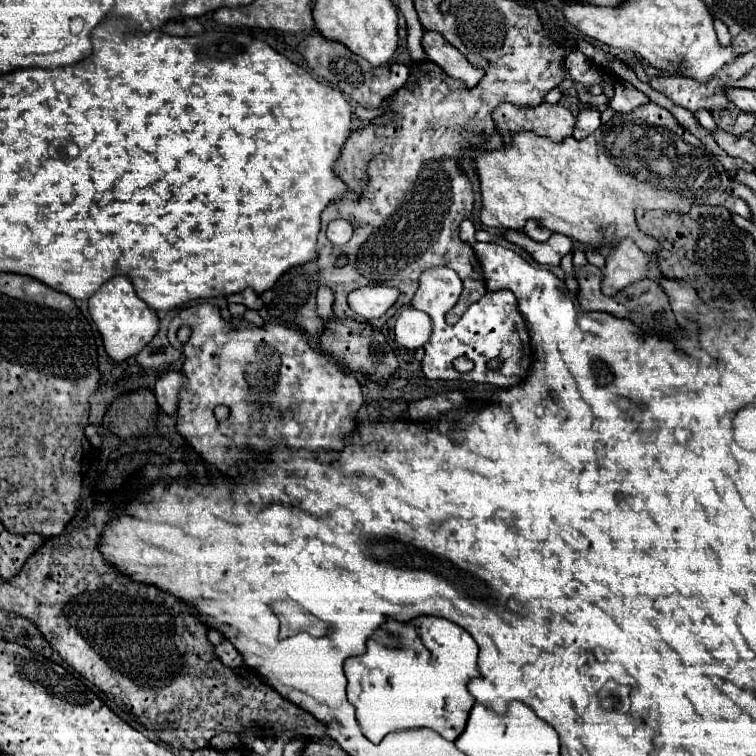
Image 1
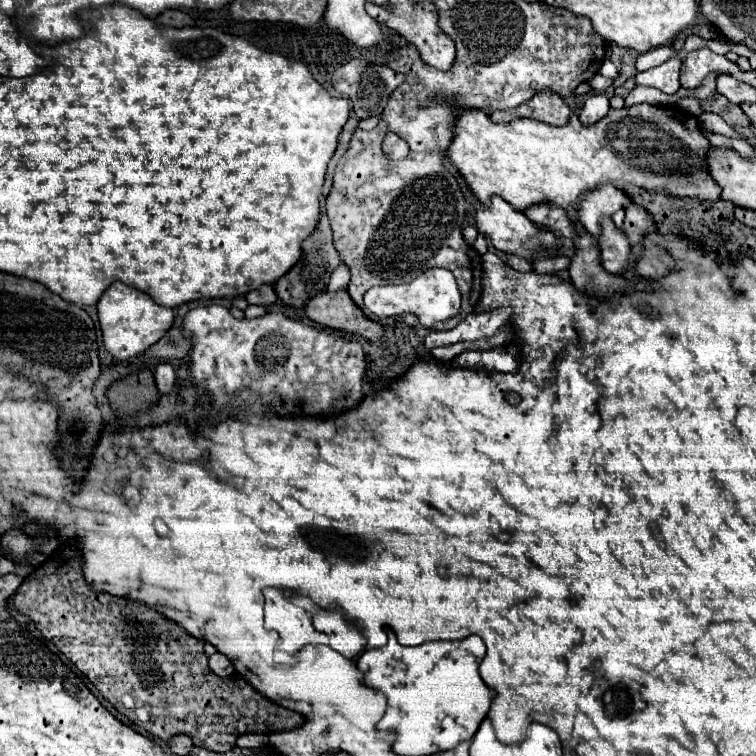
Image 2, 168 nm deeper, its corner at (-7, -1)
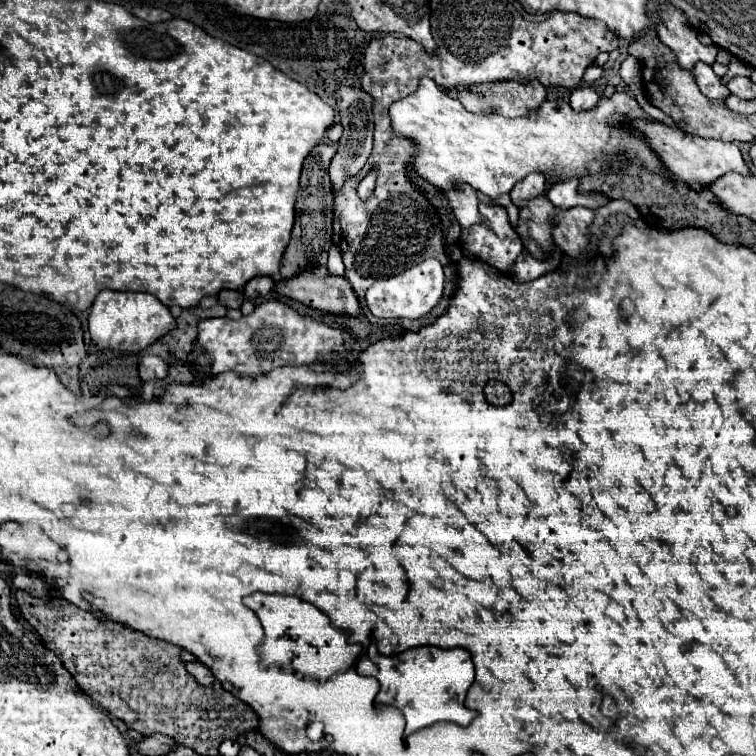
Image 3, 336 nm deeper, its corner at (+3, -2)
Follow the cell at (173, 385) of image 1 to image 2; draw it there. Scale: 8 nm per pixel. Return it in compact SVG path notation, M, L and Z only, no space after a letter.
M160 362L156 366L156 372L154 372L154 378L156 378L156 386L162 394L168 394L172 388L174 388L174 380L176 380L176 374L174 374L174 368L166 362Z

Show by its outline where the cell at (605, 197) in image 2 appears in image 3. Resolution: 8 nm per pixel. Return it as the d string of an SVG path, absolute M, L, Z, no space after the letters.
M578 179L572 181L558 181L552 183L546 197L558 207L558 209L572 209L572 207L588 207L588 209L600 209L610 199L602 193L580 193L578 191Z

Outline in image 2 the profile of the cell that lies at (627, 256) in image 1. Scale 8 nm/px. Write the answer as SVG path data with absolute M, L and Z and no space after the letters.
M602 218L600 220L600 238L598 238L598 246L600 246L600 262L602 268L610 274L618 274L622 270L626 270L628 266L628 254L630 254L630 244L626 240L626 236L620 232L620 228L614 226L612 218Z

